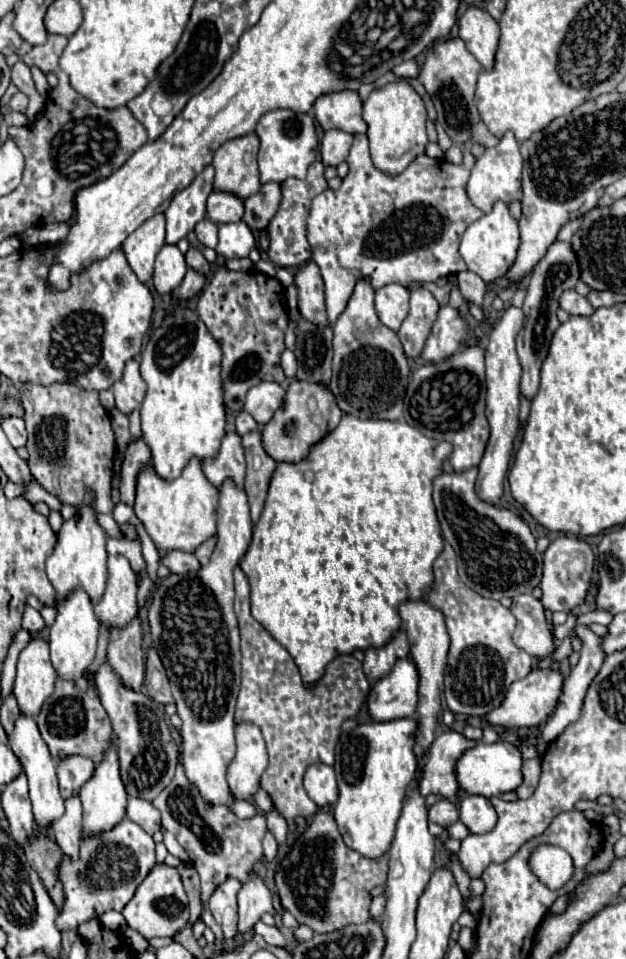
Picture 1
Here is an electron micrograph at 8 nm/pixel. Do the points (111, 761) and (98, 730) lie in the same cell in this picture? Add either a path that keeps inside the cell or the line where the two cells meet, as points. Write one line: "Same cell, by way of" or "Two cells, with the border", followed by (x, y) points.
Two cells, with the border (96, 764), (100, 763), (100, 760), (104, 759), (105, 751), (107, 751), (108, 748), (112, 747), (112, 740), (115, 739)

